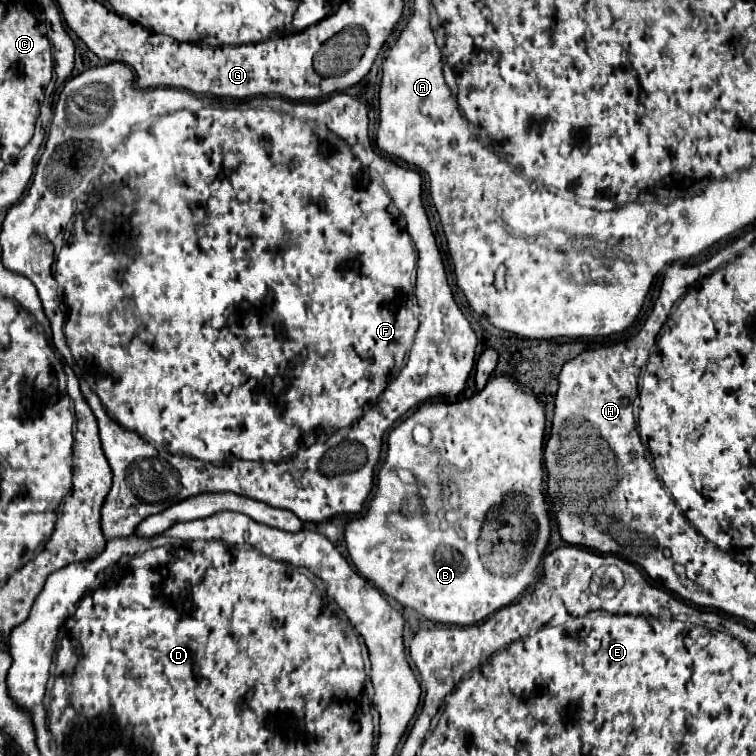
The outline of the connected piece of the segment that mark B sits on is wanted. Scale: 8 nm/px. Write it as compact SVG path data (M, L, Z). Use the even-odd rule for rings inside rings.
M490 378L490 382L482 392L476 392L472 398L454 404L430 402L418 408L410 418L398 424L388 436L386 460L382 464L382 470L378 472L376 496L370 504L370 510L366 512L366 516L362 518L358 516L346 526L344 534L346 534L348 552L358 572L364 578L368 578L382 593L396 598L400 604L408 608L418 610L426 618L442 624L454 624L454 626L478 624L480 620L488 618L492 612L514 602L520 594L524 594L528 588L536 584L538 580L536 568L550 538L550 512L546 498L542 496L544 428L546 428L544 410L534 398L534 394L522 390L522 386L518 386L510 378ZM416 424L430 428L432 440L428 446L420 446L414 442L412 428ZM506 496L528 498L528 502L524 502L524 510L528 510L528 514L536 518L536 546L528 546L522 534L522 522L528 526L530 518L524 518L522 512L510 508L508 502L504 502ZM502 502L504 502L502 510L496 508L496 504ZM486 526L492 526L492 530L486 532L484 544L480 544L482 542L480 530L486 530ZM440 546L452 550L444 552L440 550ZM502 546L508 550L508 554L488 556L490 550L498 550Z

